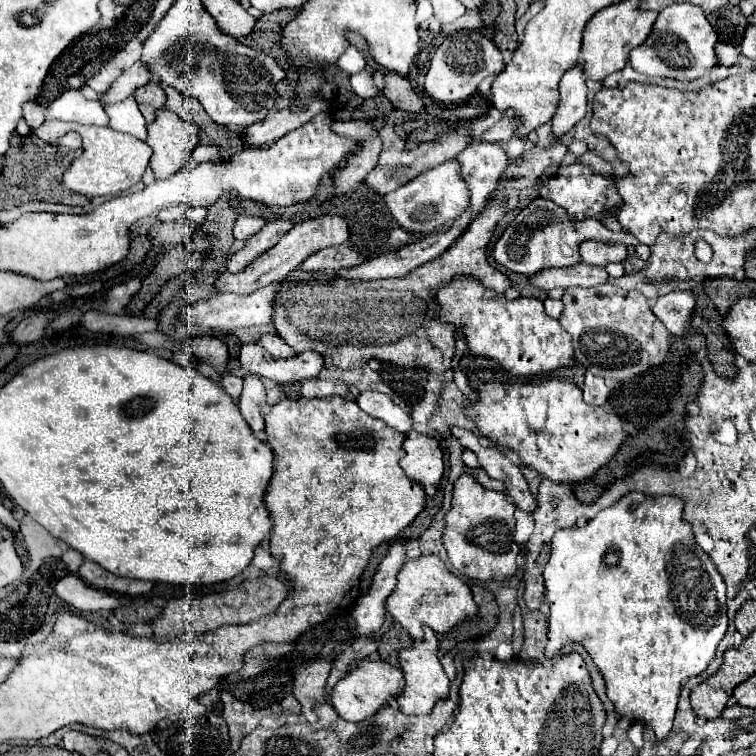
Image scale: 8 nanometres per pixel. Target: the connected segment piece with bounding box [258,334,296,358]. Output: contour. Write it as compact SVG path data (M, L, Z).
M264 334L258 344L262 344L274 358L290 358L290 356L296 356L296 352L280 336L274 336L274 334Z

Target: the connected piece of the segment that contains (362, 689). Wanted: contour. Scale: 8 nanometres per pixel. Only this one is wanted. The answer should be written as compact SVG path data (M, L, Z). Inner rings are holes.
M360 660L342 680L336 682L332 692L328 694L330 704L334 706L336 714L348 722L360 722L372 714L378 712L382 704L386 704L390 698L394 698L398 692L402 692L404 686L404 674L400 668L390 666L384 660Z

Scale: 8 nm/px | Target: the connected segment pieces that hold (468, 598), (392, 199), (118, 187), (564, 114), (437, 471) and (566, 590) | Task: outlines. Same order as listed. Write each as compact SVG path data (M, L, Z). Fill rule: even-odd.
M422 554L402 566L398 586L386 600L386 610L414 640L422 640L422 626L430 626L434 632L444 634L454 624L476 614L476 604L468 584L452 574L436 554Z
M448 160L446 164L430 168L418 174L414 180L408 180L406 184L402 184L402 188L386 194L384 200L392 218L402 228L406 228L408 232L430 234L440 230L442 226L452 224L466 210L466 204L470 202L470 192L466 192L466 180L458 176L458 160Z
M78 126L76 130L84 138L84 152L74 158L64 172L64 186L68 190L94 198L124 192L142 180L142 174L152 156L152 148L146 142L140 142L130 134L116 132L108 126Z
M582 64L566 70L560 80L560 104L552 118L554 136L564 136L586 114L586 74Z
M410 430L406 432L402 448L406 452L406 456L400 460L402 470L406 476L410 476L410 480L418 482L424 488L426 498L434 498L444 474L440 442L432 436Z
M628 492L626 496L622 496L622 500L618 504L612 504L610 508L598 512L592 520L588 520L586 526L558 530L554 534L554 538L552 538L552 556L550 556L550 560L548 560L546 568L544 568L546 600L550 604L546 658L552 658L560 648L564 648L570 642L582 644L588 650L588 654L592 656L594 664L604 674L604 678L606 678L606 694L614 702L616 710L622 716L644 720L646 726L654 728L658 740L666 738L666 734L672 728L672 720L674 720L674 712L676 712L682 680L686 680L690 676L698 676L710 664L710 660L716 654L716 646L724 638L726 628L728 628L728 618L726 618L726 610L728 610L726 608L726 584L724 584L720 572L716 570L712 558L698 546L698 542L694 538L694 532L692 532L692 524L682 518L682 512L684 512L684 500L678 498L678 496L658 496L658 498L652 498L652 496L642 496L642 492ZM610 552L618 554L618 562L614 566L608 566L604 562L604 558Z

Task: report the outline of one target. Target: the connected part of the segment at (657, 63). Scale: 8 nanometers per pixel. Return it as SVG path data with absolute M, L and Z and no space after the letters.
M672 4L664 8L650 32L648 40L630 52L630 66L646 76L668 76L676 80L700 78L708 68L716 64L714 44L718 36L706 20L702 8L694 4Z

